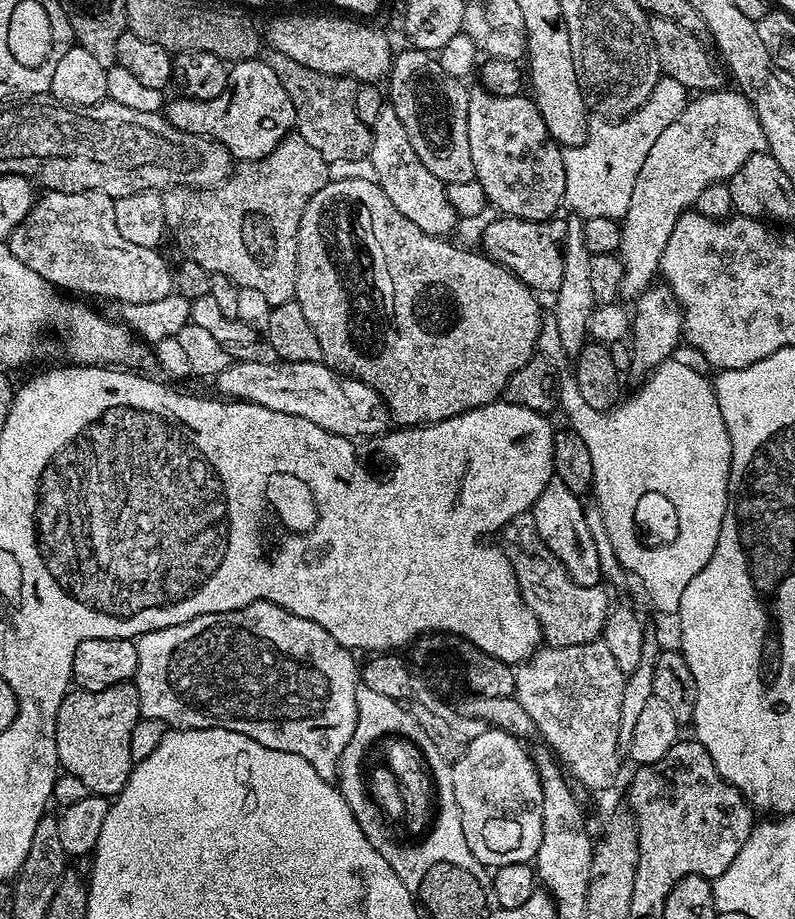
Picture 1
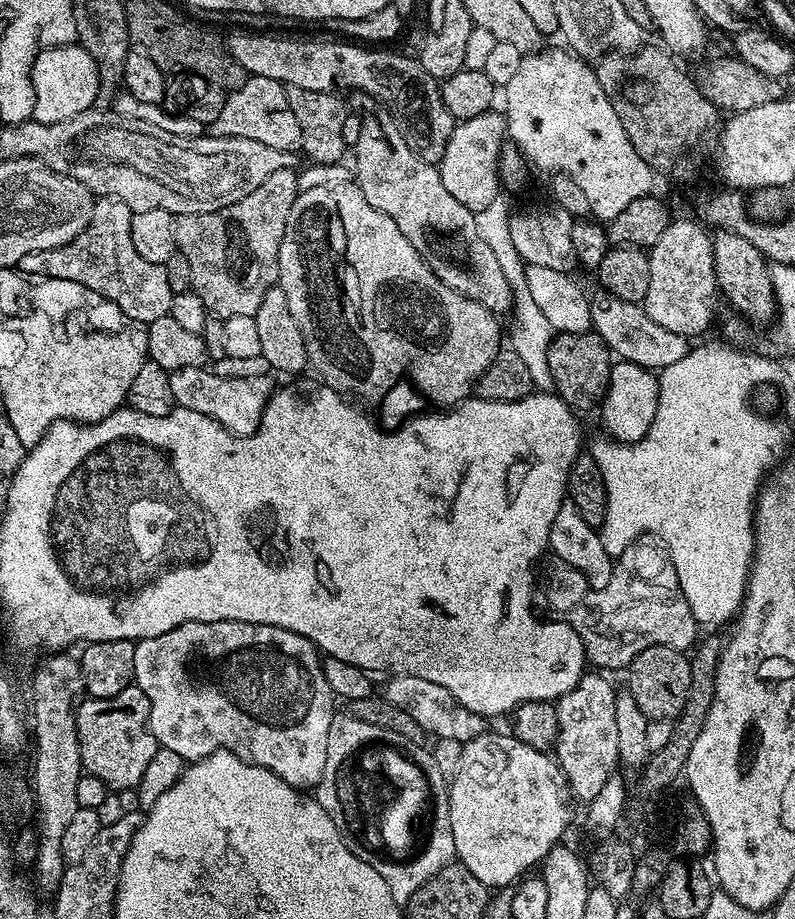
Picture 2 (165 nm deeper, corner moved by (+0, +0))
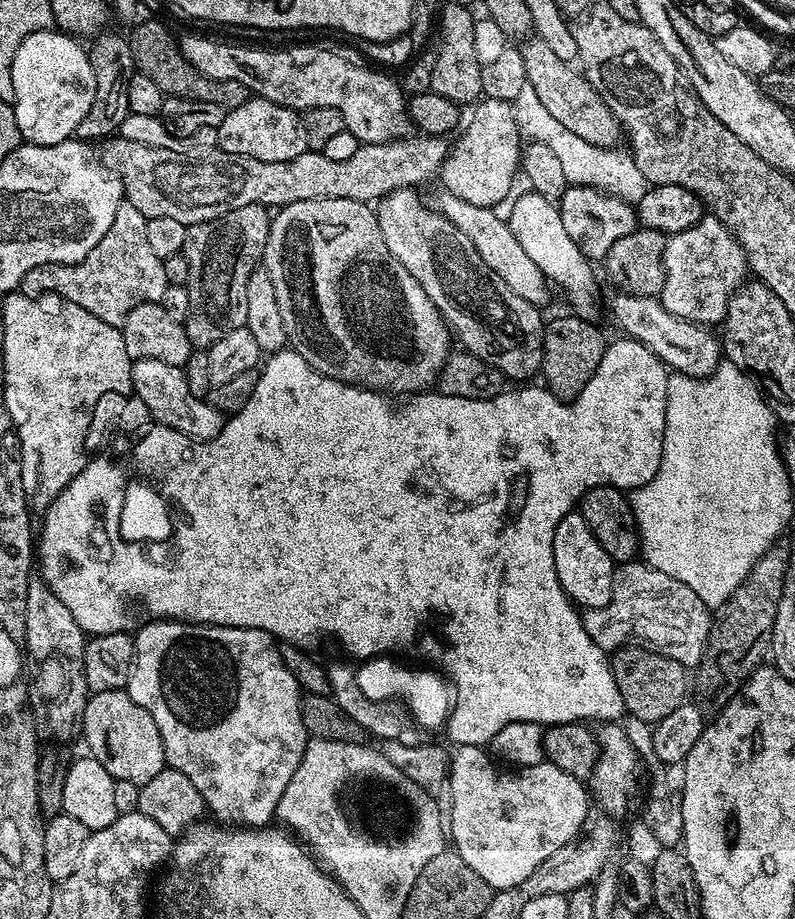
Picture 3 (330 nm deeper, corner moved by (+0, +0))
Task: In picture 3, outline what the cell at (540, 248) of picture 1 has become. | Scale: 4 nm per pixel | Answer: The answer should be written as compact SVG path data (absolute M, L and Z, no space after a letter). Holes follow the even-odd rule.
M574 184L568 186L558 199L559 212L563 229L574 240L578 250L592 262L603 261L604 255L618 242L618 238L626 238L638 227L635 207L621 196L613 196L611 192L599 192L597 188Z

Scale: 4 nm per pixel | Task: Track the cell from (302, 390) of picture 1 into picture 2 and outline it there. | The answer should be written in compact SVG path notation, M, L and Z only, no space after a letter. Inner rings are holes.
M201 366L198 368L180 368L177 372L169 375L168 381L175 407L198 410L198 414L206 414L211 420L217 420L225 426L236 426L232 424L256 426L259 425L260 418L264 414L264 407L268 405L268 399L271 398L274 391L272 379L271 375L255 376L254 378L218 378L218 374L214 374L207 367Z

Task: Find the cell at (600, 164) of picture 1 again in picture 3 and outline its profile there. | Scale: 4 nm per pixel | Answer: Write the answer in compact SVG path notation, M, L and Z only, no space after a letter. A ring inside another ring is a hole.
M530 85L522 86L518 98L514 102L517 129L525 141L541 143L548 146L551 153L559 159L563 173L569 185L581 184L597 188L599 192L611 192L613 196L621 196L623 200L637 202L650 188L648 179L638 170L627 151L620 152L619 147L599 148L593 144L582 142L578 134L570 134L562 122L558 122L546 111L546 106L534 94Z

